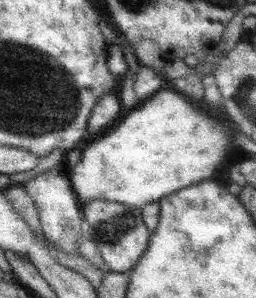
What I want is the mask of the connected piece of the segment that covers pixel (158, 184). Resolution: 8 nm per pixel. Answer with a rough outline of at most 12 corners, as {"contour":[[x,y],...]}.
{"contour":[[160,89],[68,174],[143,208],[237,148],[222,112]]}

